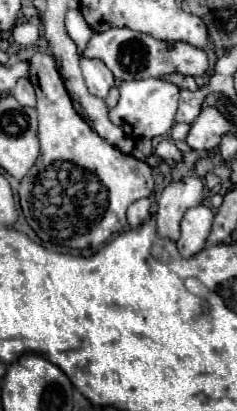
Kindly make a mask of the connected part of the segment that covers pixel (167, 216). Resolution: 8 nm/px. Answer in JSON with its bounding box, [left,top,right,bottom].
[157,176,203,240]

